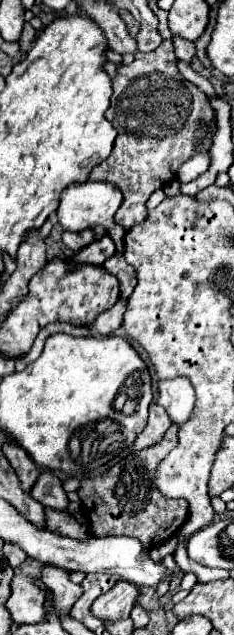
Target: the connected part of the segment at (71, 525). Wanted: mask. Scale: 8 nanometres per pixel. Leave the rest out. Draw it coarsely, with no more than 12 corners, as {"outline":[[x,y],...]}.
{"outline":[[46,507],[46,527],[58,535],[88,537],[70,513]]}

